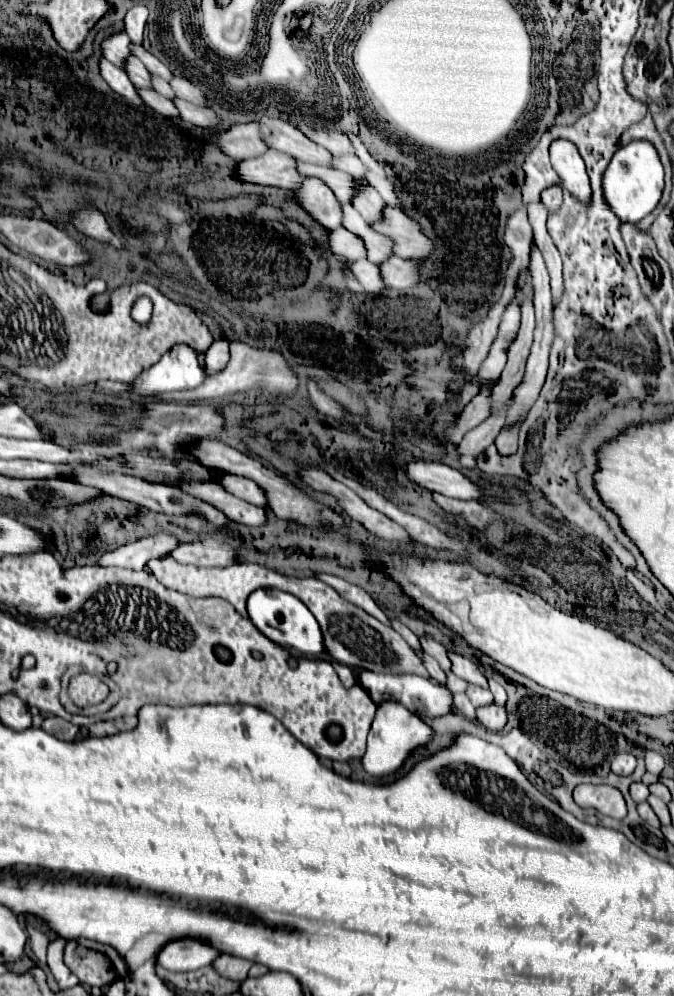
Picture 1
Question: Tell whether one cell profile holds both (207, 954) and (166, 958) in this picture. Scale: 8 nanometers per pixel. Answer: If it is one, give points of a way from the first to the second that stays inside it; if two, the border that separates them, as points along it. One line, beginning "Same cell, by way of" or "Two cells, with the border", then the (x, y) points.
Same cell, by way of (187, 952)

